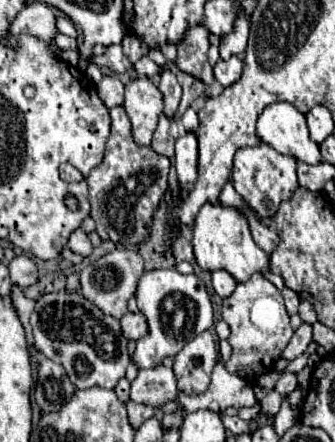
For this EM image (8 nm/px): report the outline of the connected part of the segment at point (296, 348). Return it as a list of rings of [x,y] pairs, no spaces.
[[[303,323],[303,325],[293,333],[289,345],[287,345],[285,351],[283,351],[283,357],[285,357],[287,361],[293,361],[295,357],[299,357],[299,355],[303,355],[303,353],[307,351],[307,347],[309,347],[311,341],[313,341],[313,339],[311,339],[311,325]]]

